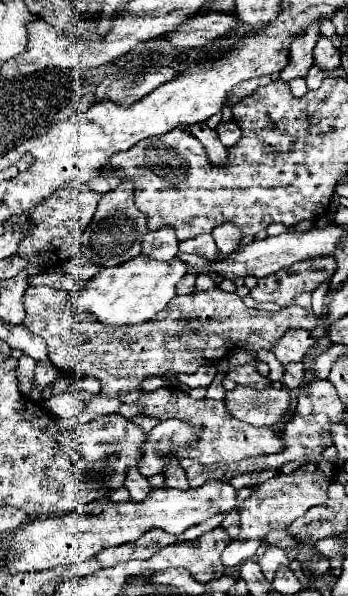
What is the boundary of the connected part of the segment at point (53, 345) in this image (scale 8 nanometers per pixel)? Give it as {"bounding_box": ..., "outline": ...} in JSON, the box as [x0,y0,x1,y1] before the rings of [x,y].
{"bounding_box":[23,286,317,394],"outline":[[[51,286],[27,288],[23,300],[27,312],[23,326],[47,342],[49,360],[65,372],[97,378],[105,394],[137,390],[145,378],[161,376],[169,370],[197,372],[203,364],[211,366],[229,358],[235,348],[247,352],[273,350],[287,330],[311,330],[317,324],[313,312],[301,306],[265,312],[247,308],[237,294],[219,288],[175,296],[173,302],[161,310],[161,320],[155,318],[135,326],[107,326],[97,322],[93,314],[79,314],[69,302],[69,292]]]}

